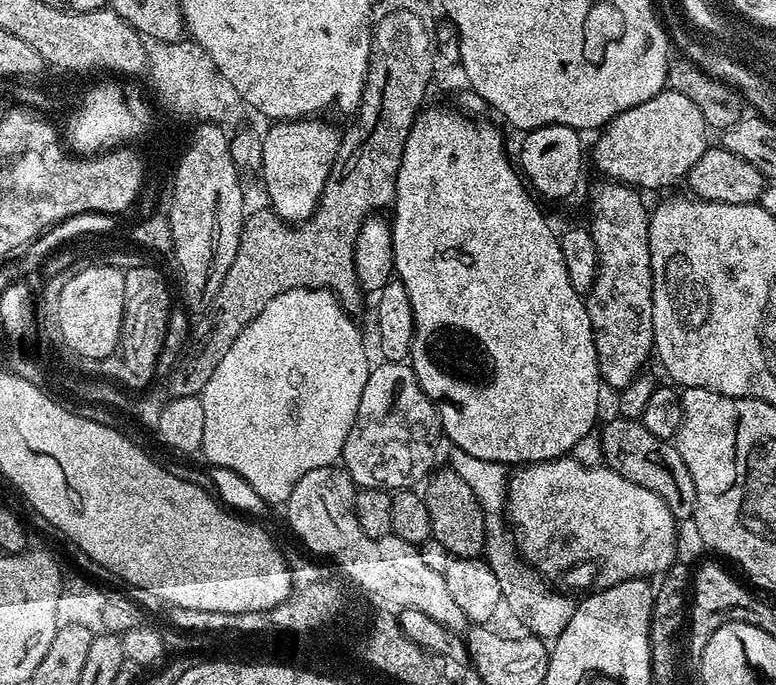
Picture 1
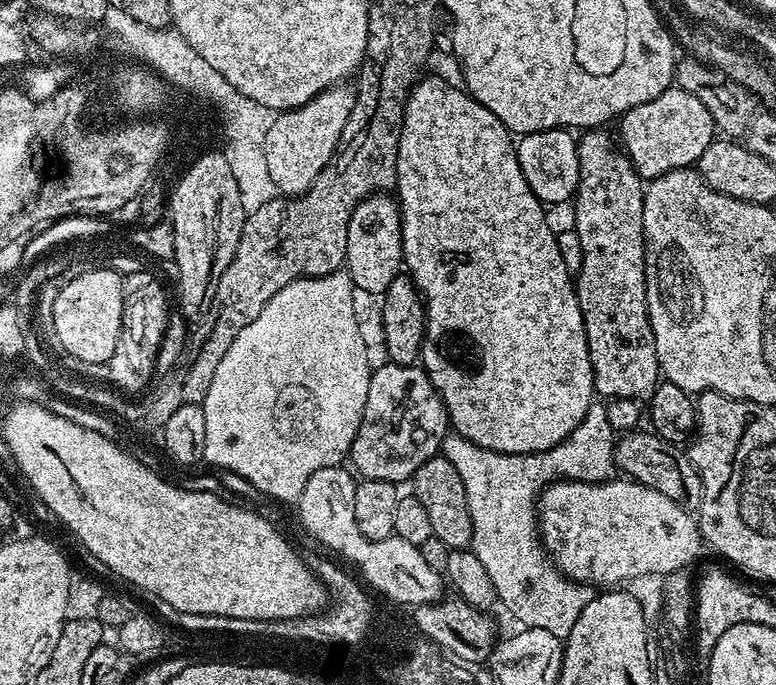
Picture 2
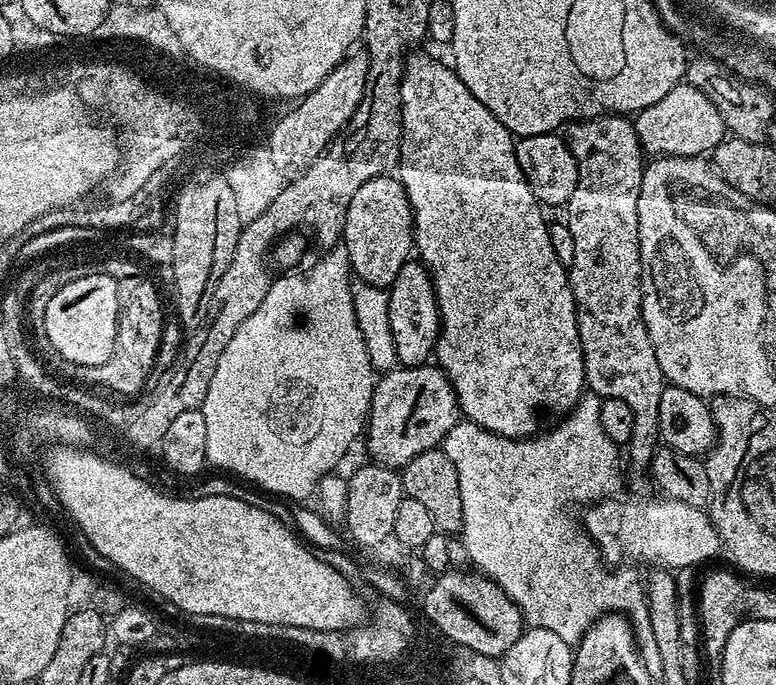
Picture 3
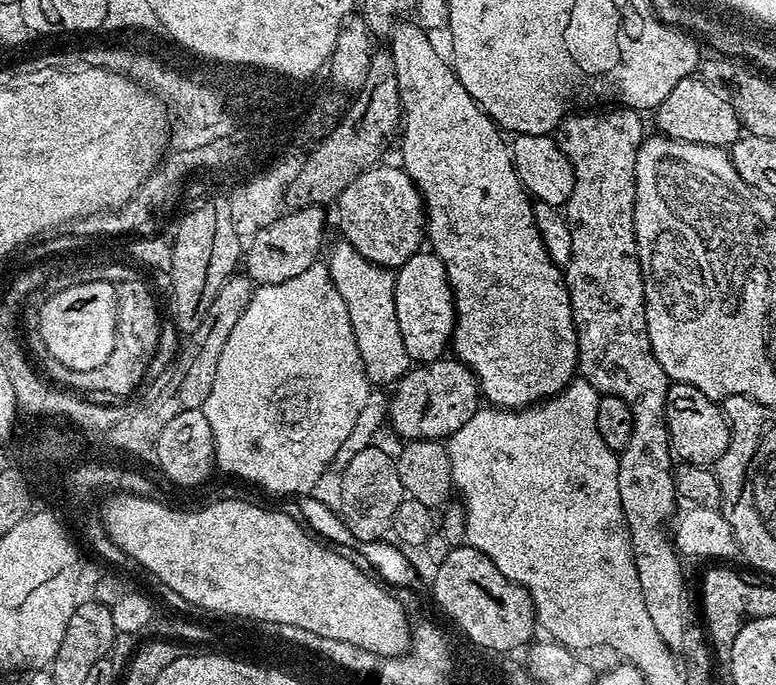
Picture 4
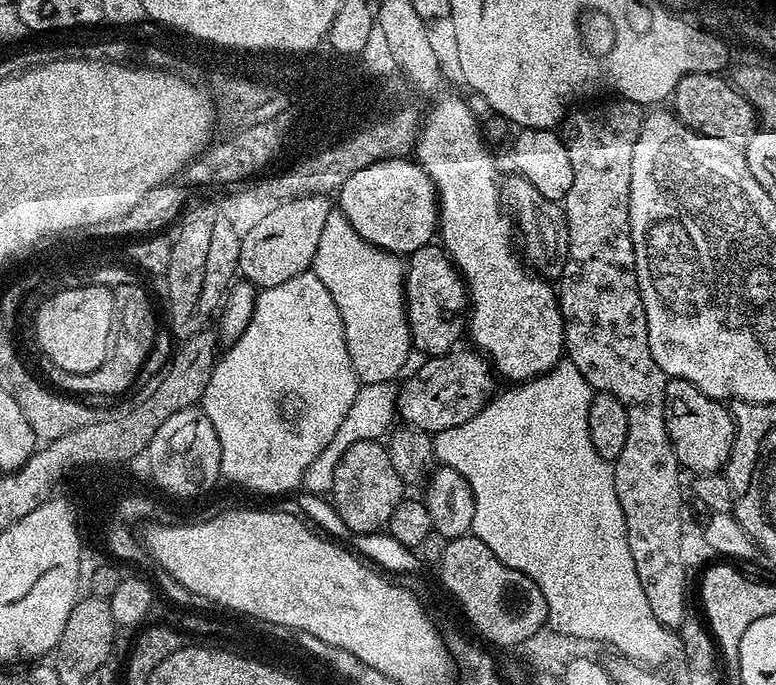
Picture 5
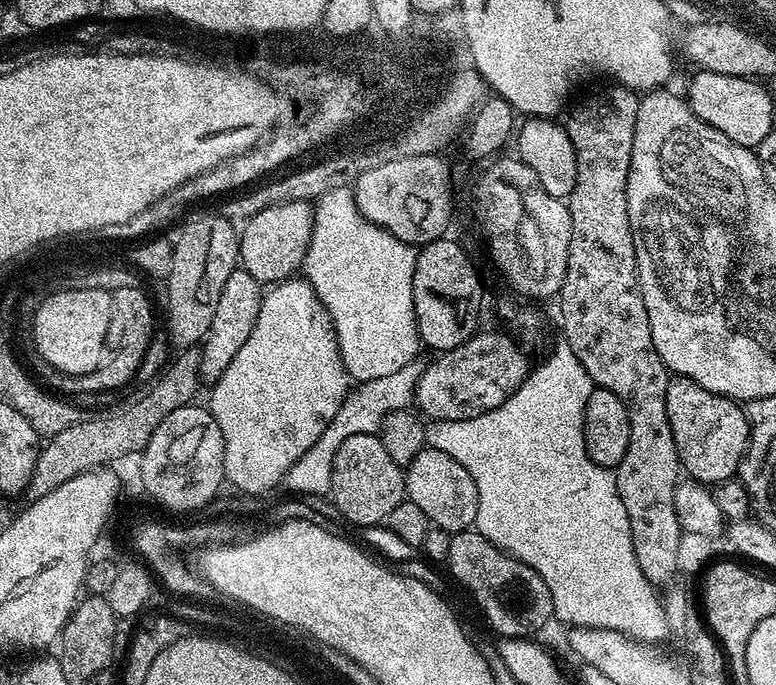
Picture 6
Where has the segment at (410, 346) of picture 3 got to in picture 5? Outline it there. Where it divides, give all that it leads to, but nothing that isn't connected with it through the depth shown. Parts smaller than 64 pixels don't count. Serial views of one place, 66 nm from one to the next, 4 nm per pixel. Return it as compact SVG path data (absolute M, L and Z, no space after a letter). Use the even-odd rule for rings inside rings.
M431 242L414 250L406 260L404 305L407 308L412 347L425 357L444 356L453 351L465 335L470 315L468 286L439 243Z

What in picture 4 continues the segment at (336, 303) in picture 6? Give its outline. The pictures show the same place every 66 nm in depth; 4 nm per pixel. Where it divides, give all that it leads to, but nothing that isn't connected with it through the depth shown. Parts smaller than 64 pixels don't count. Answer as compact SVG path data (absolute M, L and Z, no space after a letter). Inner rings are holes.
M339 242L333 248L330 258L327 258L326 265L332 282L346 302L363 370L371 385L378 388L393 385L405 375L412 364L402 343L402 334L394 311L395 275L391 269L366 260L349 242ZM386 384L388 385L384 386Z

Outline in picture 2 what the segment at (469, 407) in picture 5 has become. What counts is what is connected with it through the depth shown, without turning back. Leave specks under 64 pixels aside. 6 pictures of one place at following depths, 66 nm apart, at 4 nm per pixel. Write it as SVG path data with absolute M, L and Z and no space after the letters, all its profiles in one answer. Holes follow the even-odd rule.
M384 362L370 378L366 410L362 410L362 422L352 443L351 467L363 479L403 485L403 480L411 481L422 462L441 451L449 432L448 411L423 367Z

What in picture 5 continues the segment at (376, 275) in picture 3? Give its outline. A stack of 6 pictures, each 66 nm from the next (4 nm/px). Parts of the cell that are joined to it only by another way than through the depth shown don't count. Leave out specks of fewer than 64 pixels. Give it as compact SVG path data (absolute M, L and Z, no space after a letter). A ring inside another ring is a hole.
M409 157L384 159L355 172L338 191L336 202L355 231L372 245L399 256L412 255L414 250L431 243L439 229L439 200L433 180L423 167Z

